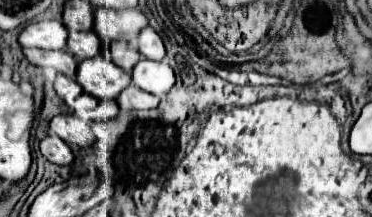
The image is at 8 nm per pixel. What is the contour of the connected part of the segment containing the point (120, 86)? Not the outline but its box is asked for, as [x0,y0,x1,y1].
[75,55,131,99]

